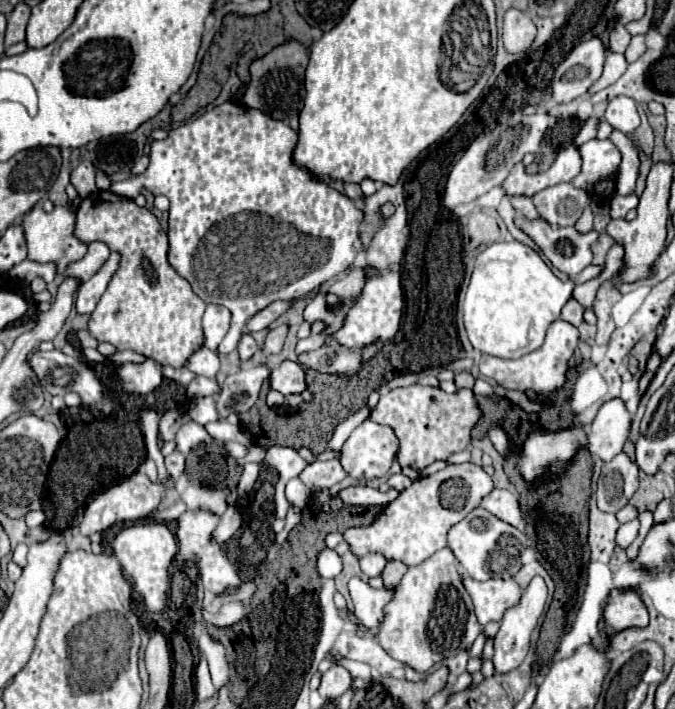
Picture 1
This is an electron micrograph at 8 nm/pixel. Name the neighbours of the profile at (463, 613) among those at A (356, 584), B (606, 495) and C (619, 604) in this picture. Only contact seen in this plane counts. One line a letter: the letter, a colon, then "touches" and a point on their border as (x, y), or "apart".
A: touches (383, 612)
B: apart
C: apart

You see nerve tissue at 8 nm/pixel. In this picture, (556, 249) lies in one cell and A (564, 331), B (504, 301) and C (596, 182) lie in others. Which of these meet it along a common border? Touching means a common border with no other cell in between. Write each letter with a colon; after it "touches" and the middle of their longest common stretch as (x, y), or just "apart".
A: apart
B: touches (581, 272)
C: apart

